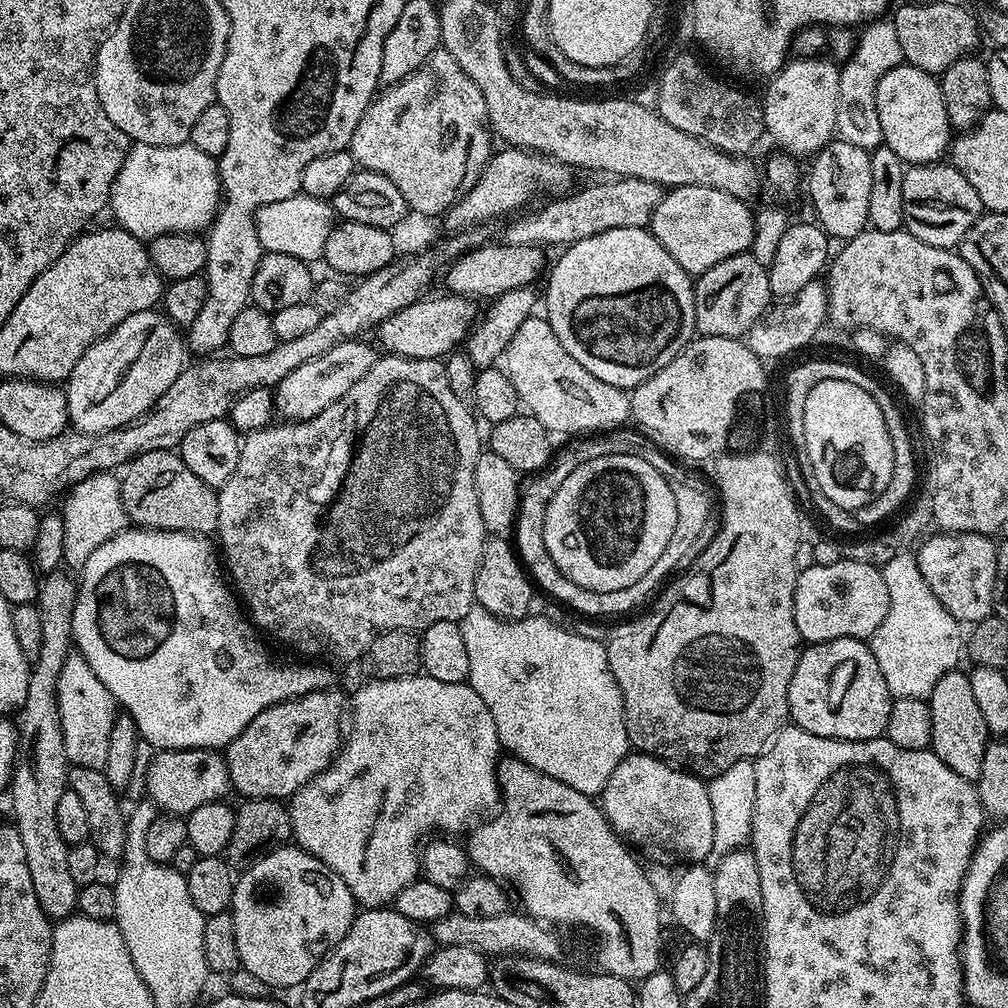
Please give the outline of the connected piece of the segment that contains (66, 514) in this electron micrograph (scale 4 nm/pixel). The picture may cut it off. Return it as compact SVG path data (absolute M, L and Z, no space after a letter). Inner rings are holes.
M95 472L94 475L83 479L63 497L64 504L60 506L63 518L64 564L74 572L81 571L86 559L110 537L127 529L129 518L121 498L121 477L111 472Z

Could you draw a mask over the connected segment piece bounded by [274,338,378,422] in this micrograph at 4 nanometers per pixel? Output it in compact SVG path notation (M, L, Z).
M360 338L342 342L334 346L334 350L326 350L326 354L310 358L310 362L302 362L298 370L286 374L286 378L282 378L282 382L274 389L276 412L284 415L281 417L288 422L312 420L318 414L322 414L326 406L341 400L350 390L350 386L354 386L358 378L365 376L376 365L377 349L372 349L370 345L363 344L364 342Z

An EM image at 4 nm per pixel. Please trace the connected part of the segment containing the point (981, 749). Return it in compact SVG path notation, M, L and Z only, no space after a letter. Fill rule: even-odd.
M953 670L938 678L938 686L934 686L928 705L934 718L931 751L942 758L954 774L975 782L982 774L982 758L986 754L990 733L982 718L982 710L978 710L978 702L974 702L967 675Z

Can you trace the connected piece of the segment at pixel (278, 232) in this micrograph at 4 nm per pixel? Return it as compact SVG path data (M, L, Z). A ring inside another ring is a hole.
M297 194L282 202L270 202L266 206L257 208L255 214L258 239L265 252L285 252L305 262L319 261L323 257L326 238L330 238L330 230L334 226L334 209L329 201Z

